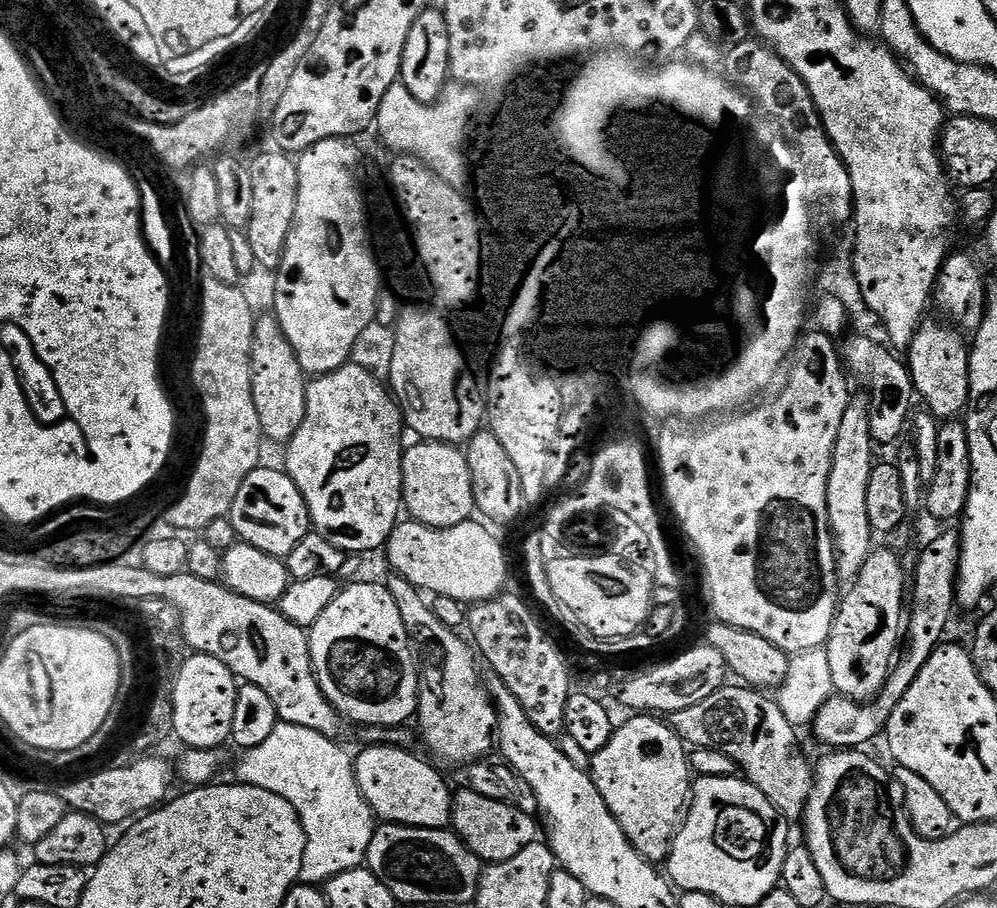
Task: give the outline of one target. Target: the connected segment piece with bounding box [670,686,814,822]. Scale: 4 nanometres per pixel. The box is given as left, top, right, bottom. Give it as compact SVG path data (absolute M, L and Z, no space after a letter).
M725 686L695 706L671 713L672 729L685 745L718 750L736 763L743 779L753 784L779 810L785 821L799 821L812 793L814 768L796 741L798 729L782 714L771 695L747 686Z

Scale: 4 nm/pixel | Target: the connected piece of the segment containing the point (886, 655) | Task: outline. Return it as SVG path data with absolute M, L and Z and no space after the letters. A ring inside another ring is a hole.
M885 546L873 549L867 557L864 566L858 572L851 583L851 588L839 601L836 617L830 630L830 638L826 645L826 651L830 658L830 678L832 687L837 693L851 700L871 702L884 689L884 683L892 673L894 661L898 656L898 649L902 644L902 619L906 604L906 589L908 586L908 574L904 572L901 555L895 550Z

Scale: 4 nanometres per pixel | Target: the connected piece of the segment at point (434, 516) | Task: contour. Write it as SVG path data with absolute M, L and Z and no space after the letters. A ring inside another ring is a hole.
M416 442L404 453L404 503L413 521L431 528L449 528L473 519L477 511L471 470L465 453L455 444Z

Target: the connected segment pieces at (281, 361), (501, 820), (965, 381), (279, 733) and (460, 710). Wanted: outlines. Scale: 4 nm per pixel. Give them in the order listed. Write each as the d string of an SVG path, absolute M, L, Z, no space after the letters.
M261 315L256 322L254 342L252 343L252 385L254 404L258 406L258 416L262 430L269 441L280 446L287 445L294 438L302 418L306 418L306 394L309 381L304 368L294 352L294 346L286 338L275 315Z
M467 786L461 787L452 798L451 831L455 832L464 845L482 862L501 864L514 854L522 854L526 846L537 839L532 824L515 808L512 802L504 803L486 798Z
M936 320L926 321L911 335L906 349L906 363L915 393L924 398L925 407L938 420L959 417L969 402L969 347L961 334Z
M280 722L277 723L274 734L270 734L270 738L262 742L262 746L247 749L240 760L241 785L249 784L262 790L270 790L278 794L278 798L286 798L286 802L294 806L306 838L300 880L313 886L323 885L346 870L361 867L368 859L368 847L378 827L373 810L356 781L353 757L348 757L336 743L333 737L318 734L318 730L306 730L306 726Z
M399 574L389 577L386 587L398 606L398 614L402 614L408 638L418 653L420 699L416 705L415 719L420 720L420 736L425 746L441 760L441 765L471 766L483 761L487 757L484 755L494 748L498 713L489 689L480 681L481 665L473 645L467 639L464 641L457 629L438 622L431 603L420 589Z

